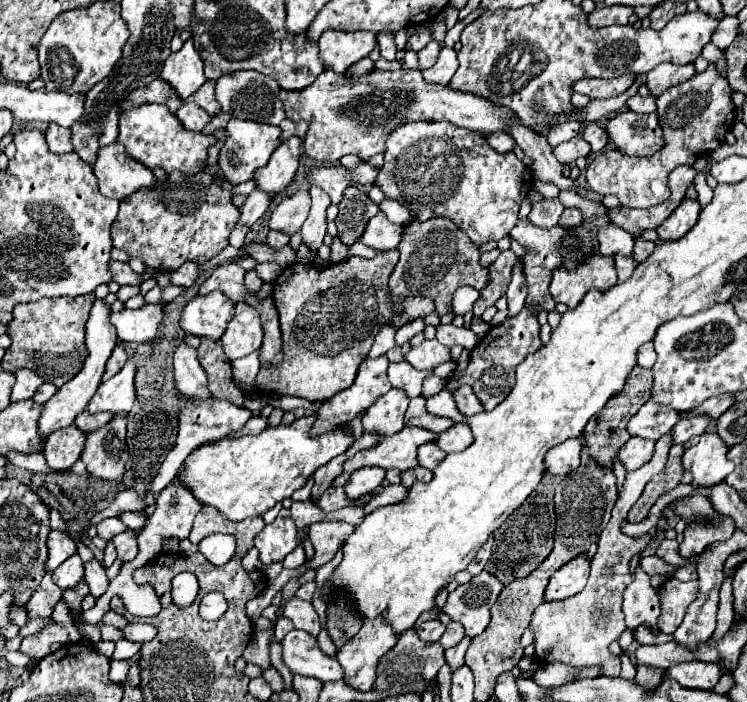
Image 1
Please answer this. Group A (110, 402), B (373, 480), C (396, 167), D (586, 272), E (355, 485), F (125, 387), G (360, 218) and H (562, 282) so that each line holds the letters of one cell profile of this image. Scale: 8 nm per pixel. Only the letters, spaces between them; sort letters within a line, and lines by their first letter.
A F
B E
C
D H
G

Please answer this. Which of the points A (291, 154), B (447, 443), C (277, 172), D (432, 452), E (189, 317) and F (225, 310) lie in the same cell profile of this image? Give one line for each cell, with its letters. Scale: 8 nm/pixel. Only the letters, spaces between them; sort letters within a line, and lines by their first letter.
A C
B
D
E F

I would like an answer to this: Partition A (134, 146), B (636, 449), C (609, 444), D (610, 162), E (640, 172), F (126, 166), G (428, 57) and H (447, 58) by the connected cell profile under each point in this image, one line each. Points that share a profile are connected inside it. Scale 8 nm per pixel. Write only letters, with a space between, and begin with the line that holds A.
A
B
C
D E
F
G
H

